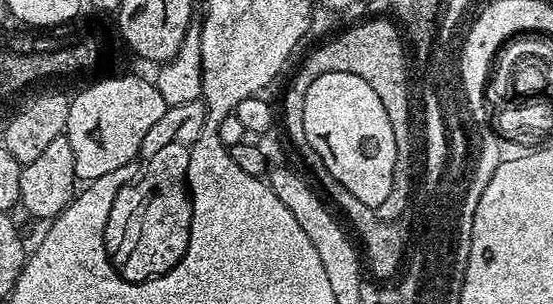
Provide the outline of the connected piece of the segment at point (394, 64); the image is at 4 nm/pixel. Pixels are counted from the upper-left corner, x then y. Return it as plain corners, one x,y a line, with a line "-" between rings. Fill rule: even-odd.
374,16
367,22
358,22
355,26
347,28
343,34
327,40
323,46
318,46
302,62
302,67
294,74
286,95
282,98
280,106
280,122
286,125
286,134
290,142
300,148
306,146
304,136
304,96
308,96
308,88
312,88
312,80
316,76
324,76
324,72
352,72
352,76
360,76
372,87
372,92
381,95
389,111
394,131
397,131
398,149
400,153
400,166
397,169
397,185
391,194
390,201
383,207
387,216
398,213
402,208
401,202
405,197
407,183
407,131
406,131
406,94
405,78
403,78
402,49
399,49
399,40
395,37
394,30
386,25
380,16

